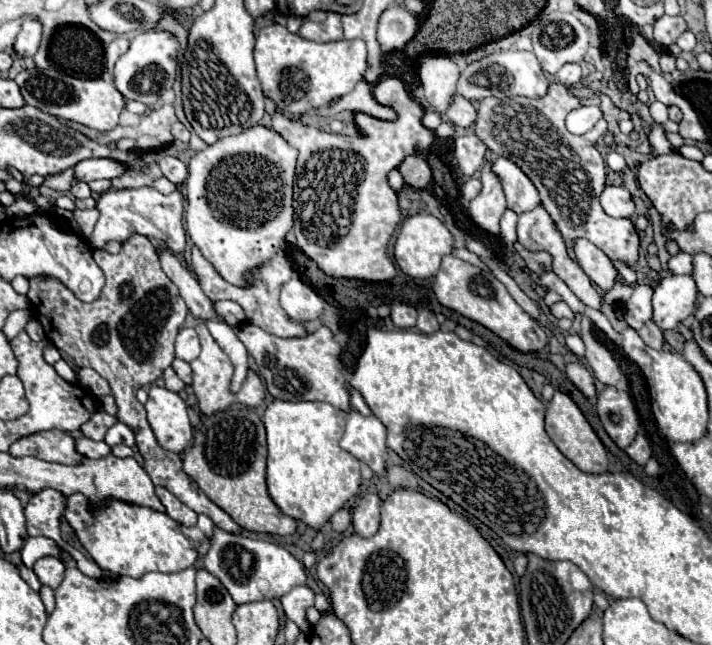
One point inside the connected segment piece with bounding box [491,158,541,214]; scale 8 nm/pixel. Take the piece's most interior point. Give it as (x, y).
(521, 195)

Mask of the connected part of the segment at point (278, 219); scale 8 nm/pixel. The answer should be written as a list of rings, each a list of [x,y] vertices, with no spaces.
[[[253,126],[237,136],[217,140],[191,158],[189,176],[185,182],[187,234],[227,282],[243,286],[245,274],[255,270],[261,262],[267,262],[285,244],[285,234],[293,228],[295,162],[297,150],[289,146],[275,130],[265,126]]]

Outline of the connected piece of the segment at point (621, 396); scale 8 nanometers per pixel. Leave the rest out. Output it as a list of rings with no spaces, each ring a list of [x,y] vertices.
[[[605,386],[605,390],[599,392],[597,416],[619,448],[627,448],[637,436],[639,418],[627,392],[617,390],[615,386]]]

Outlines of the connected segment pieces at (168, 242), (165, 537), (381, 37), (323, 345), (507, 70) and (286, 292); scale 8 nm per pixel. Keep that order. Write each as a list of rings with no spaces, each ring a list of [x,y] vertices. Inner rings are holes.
[[[151,186],[125,188],[125,190],[111,188],[97,198],[95,208],[99,210],[99,220],[89,238],[89,244],[93,248],[103,248],[109,240],[117,240],[123,244],[127,238],[135,234],[143,234],[149,240],[165,244],[165,248],[171,250],[173,254],[185,254],[187,238],[185,238],[185,228],[183,228],[183,200],[181,200],[179,190],[165,196]]]
[[[81,494],[67,498],[65,520],[103,570],[131,578],[141,578],[147,572],[179,572],[193,566],[199,556],[199,544],[211,538],[215,528],[213,520],[205,514],[199,516],[195,526],[185,528],[167,514],[117,500],[109,500],[99,510],[91,510],[89,500]]]
[[[395,4],[383,10],[377,24],[377,42],[381,46],[383,54],[389,54],[393,50],[401,50],[409,38],[417,32],[417,18],[403,6]]]
[[[253,324],[233,326],[239,340],[247,346],[247,352],[255,358],[257,370],[265,380],[267,392],[277,400],[319,400],[327,402],[343,412],[351,408],[349,384],[341,364],[341,344],[335,342],[333,332],[327,326],[317,328],[301,338],[279,338]]]
[[[507,50],[507,52],[495,52],[487,58],[481,58],[473,64],[469,64],[461,76],[459,76],[459,84],[457,84],[457,92],[475,102],[475,100],[483,100],[487,96],[495,96],[495,98],[515,98],[515,96],[525,96],[525,98],[543,98],[547,94],[549,88],[549,80],[543,74],[537,58],[533,52],[525,52],[525,50]]]
[[[291,278],[281,288],[281,308],[295,322],[309,322],[323,312],[323,298],[301,282],[301,278]]]

